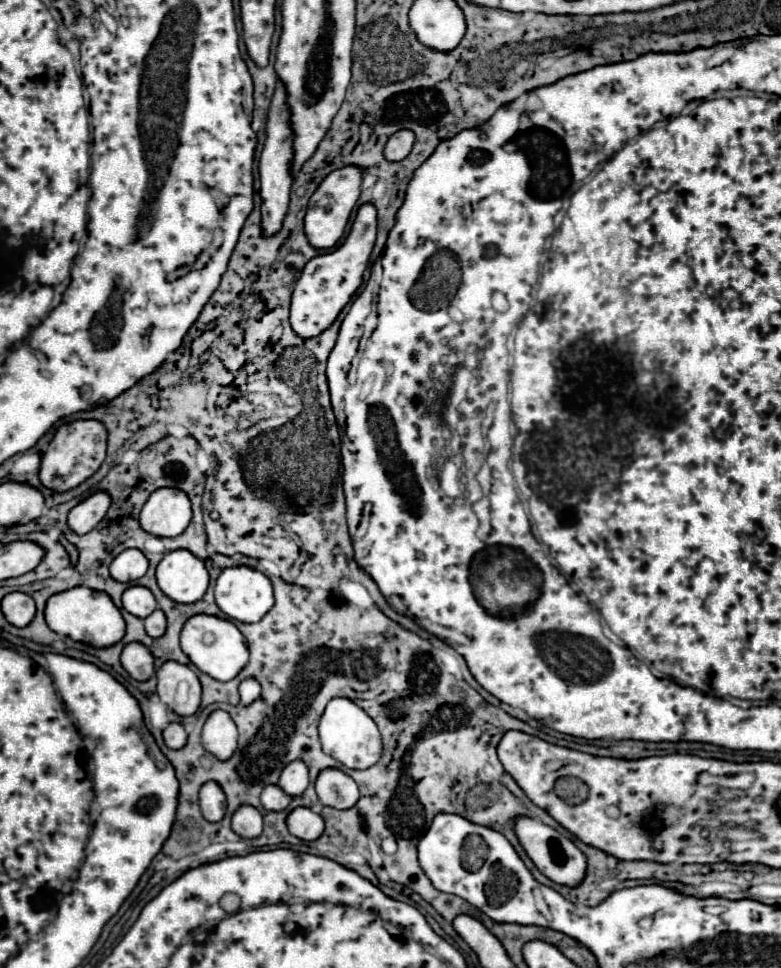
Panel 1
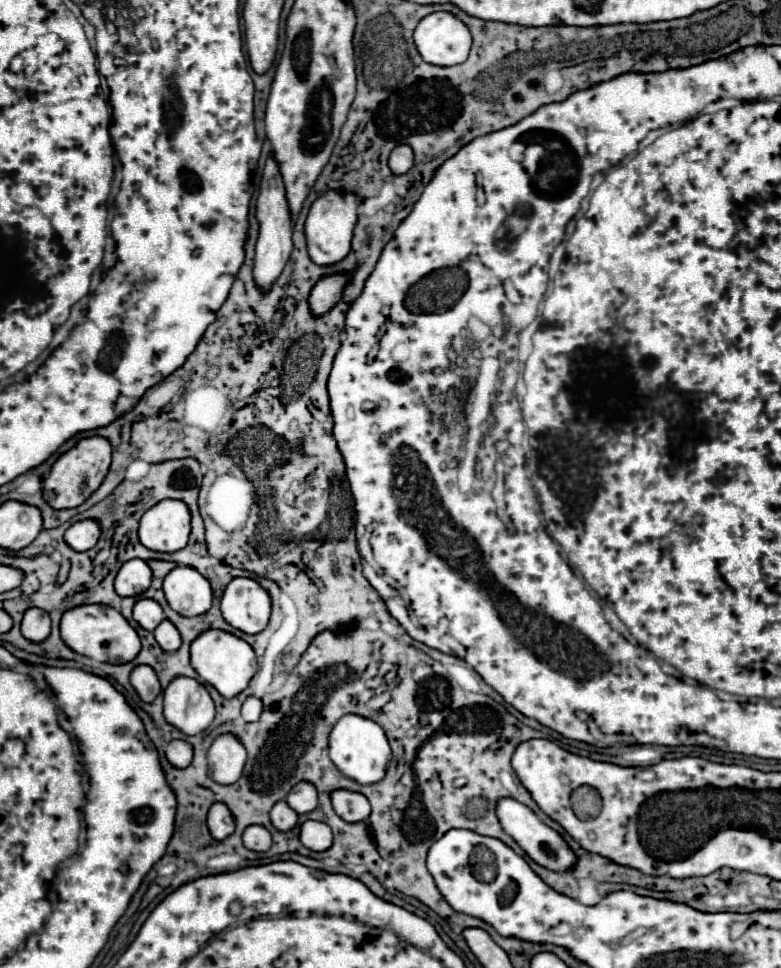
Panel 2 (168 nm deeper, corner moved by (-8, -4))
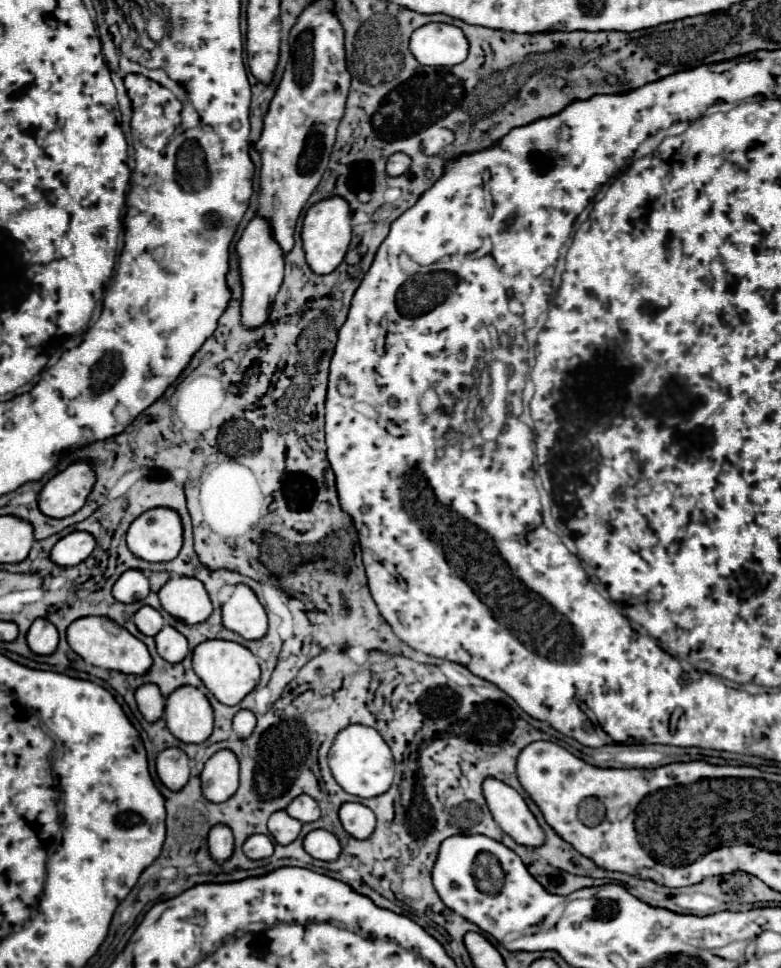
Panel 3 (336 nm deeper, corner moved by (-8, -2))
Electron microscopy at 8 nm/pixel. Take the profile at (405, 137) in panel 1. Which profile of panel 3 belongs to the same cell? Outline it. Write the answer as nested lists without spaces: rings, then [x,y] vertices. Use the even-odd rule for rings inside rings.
[[[393,153],[387,161],[387,173],[391,177],[397,177],[397,175],[403,175],[411,165],[411,157],[405,155],[405,153]]]

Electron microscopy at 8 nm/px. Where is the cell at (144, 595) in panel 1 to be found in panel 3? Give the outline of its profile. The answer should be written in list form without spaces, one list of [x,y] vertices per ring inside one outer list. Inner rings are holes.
[[[143,605],[137,615],[133,617],[137,629],[143,633],[143,635],[149,635],[149,637],[155,637],[159,633],[159,629],[163,627],[163,617],[157,609],[149,607],[149,605]]]

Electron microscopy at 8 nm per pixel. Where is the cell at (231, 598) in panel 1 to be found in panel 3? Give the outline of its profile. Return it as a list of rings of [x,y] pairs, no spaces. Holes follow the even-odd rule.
[[[239,583],[223,605],[223,625],[243,639],[261,639],[267,633],[267,613],[255,591]]]

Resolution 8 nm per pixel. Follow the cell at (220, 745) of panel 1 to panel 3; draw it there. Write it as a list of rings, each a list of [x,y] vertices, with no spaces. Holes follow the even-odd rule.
[[[229,749],[217,751],[201,771],[201,787],[203,795],[213,803],[229,799],[239,787],[237,755]]]

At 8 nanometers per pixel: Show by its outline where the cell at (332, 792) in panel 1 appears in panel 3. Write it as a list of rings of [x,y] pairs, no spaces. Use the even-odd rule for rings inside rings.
[[[343,803],[339,809],[339,819],[345,831],[357,839],[367,839],[375,829],[375,815],[369,807],[361,803]]]

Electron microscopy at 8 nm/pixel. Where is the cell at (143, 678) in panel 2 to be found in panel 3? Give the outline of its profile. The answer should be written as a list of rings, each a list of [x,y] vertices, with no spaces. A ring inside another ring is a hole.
[[[145,683],[145,685],[137,687],[135,699],[137,699],[139,711],[143,713],[143,717],[147,721],[157,721],[163,717],[165,697],[161,695],[161,691],[157,691],[157,687],[153,687],[153,683]]]

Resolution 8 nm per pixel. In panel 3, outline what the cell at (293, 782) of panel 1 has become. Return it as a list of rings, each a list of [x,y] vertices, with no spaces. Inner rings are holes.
[[[297,795],[297,799],[293,799],[293,803],[289,803],[289,807],[285,809],[293,819],[307,823],[307,821],[315,821],[319,819],[319,805],[313,797],[309,795]]]

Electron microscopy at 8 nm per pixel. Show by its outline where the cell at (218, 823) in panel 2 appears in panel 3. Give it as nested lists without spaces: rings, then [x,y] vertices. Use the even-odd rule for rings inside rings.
[[[217,823],[217,827],[211,827],[209,831],[209,851],[213,859],[229,859],[233,853],[233,833],[223,823]]]

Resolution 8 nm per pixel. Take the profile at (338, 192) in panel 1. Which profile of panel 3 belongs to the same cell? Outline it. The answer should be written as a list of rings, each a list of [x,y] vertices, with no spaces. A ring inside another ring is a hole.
[[[333,197],[333,199],[323,199],[323,201],[311,205],[303,219],[301,239],[303,239],[303,251],[305,251],[309,267],[319,275],[331,273],[343,261],[349,241],[351,241],[349,203],[345,203],[345,199],[341,199],[341,197]]]

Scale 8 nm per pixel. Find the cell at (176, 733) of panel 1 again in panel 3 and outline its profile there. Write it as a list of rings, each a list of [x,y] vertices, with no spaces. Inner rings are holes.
[[[179,747],[163,749],[157,757],[157,775],[171,789],[179,791],[189,779],[189,757]]]

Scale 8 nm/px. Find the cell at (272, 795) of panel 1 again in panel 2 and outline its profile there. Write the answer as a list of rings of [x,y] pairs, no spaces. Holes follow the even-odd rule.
[[[279,801],[271,809],[271,823],[277,831],[287,833],[297,825],[297,813],[293,813],[293,809],[289,809],[289,805],[285,801]]]

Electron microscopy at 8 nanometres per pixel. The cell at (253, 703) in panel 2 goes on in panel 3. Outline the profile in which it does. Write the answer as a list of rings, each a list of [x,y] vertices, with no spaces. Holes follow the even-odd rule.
[[[241,709],[237,715],[235,715],[235,719],[233,719],[233,731],[239,735],[239,737],[249,737],[251,733],[253,733],[253,729],[255,729],[255,715],[253,715],[253,711],[249,711],[249,709]]]

